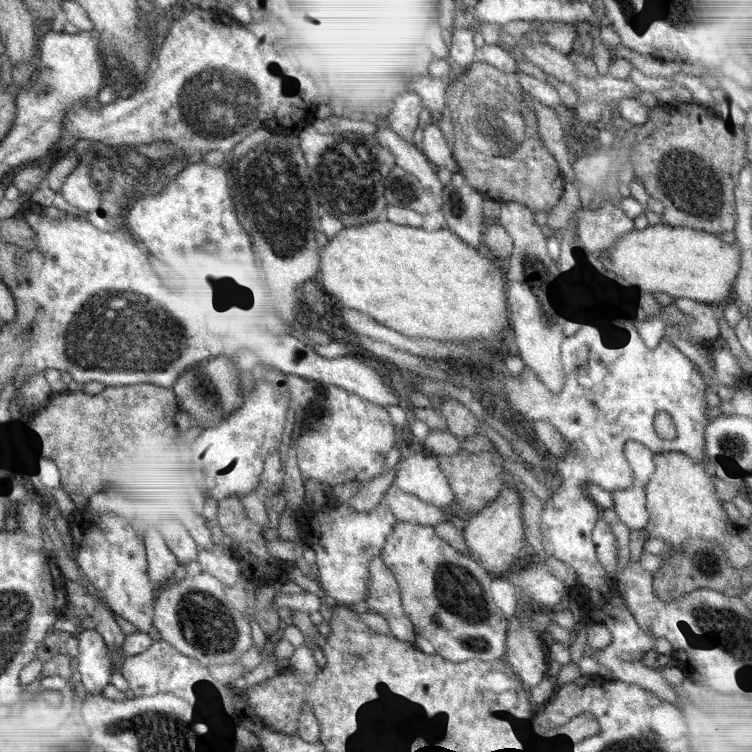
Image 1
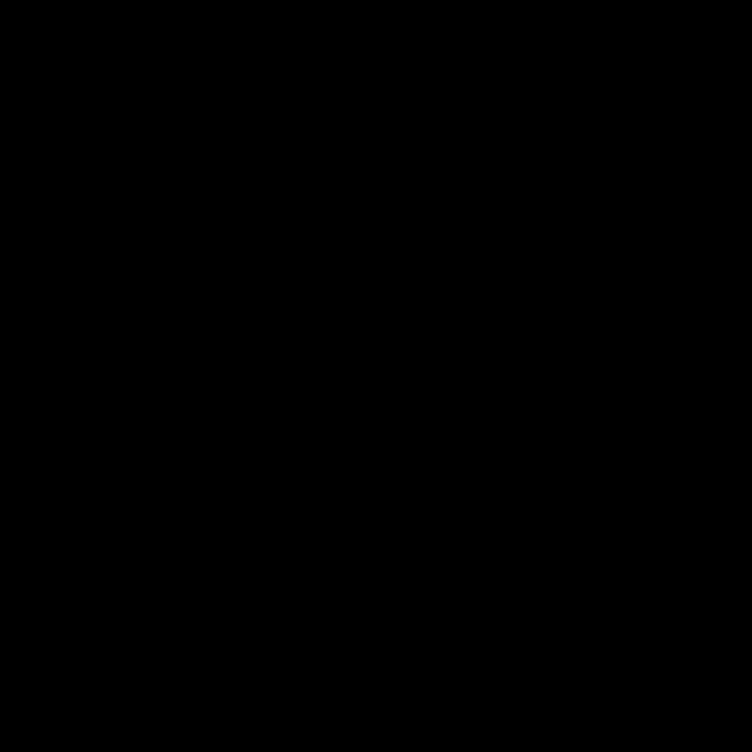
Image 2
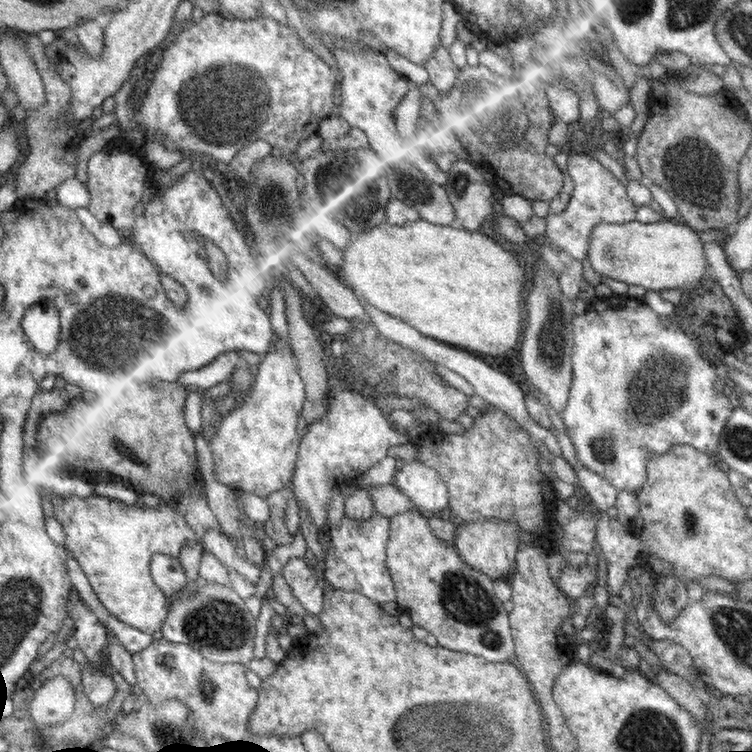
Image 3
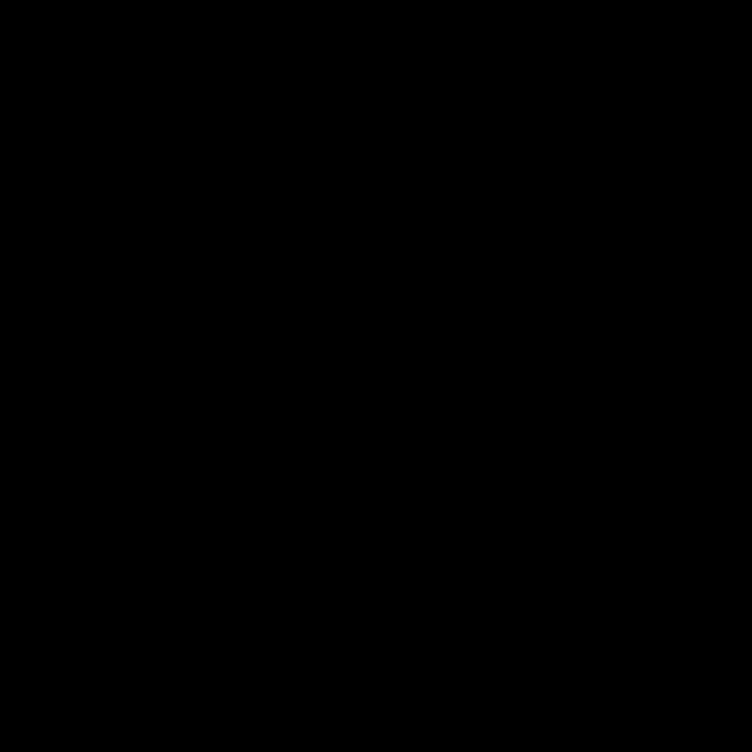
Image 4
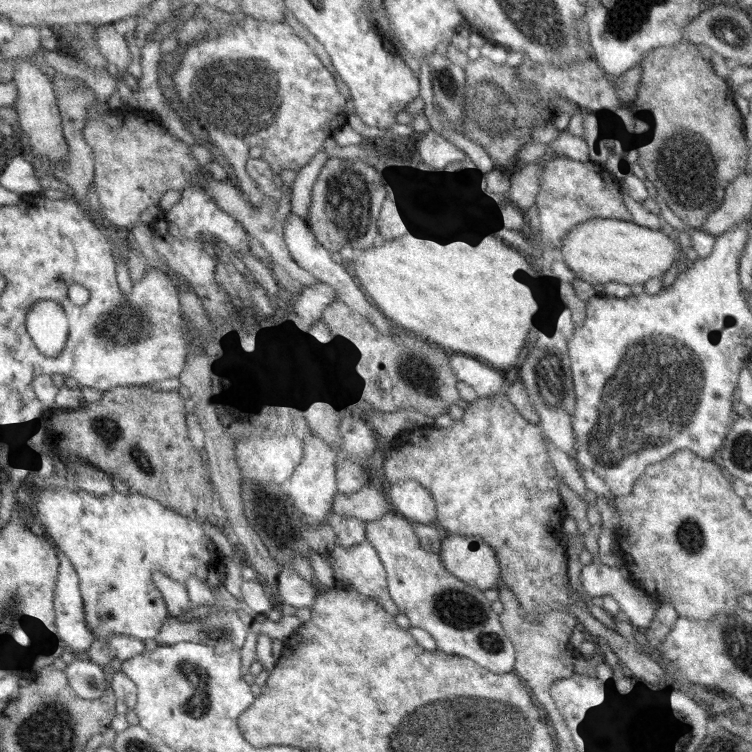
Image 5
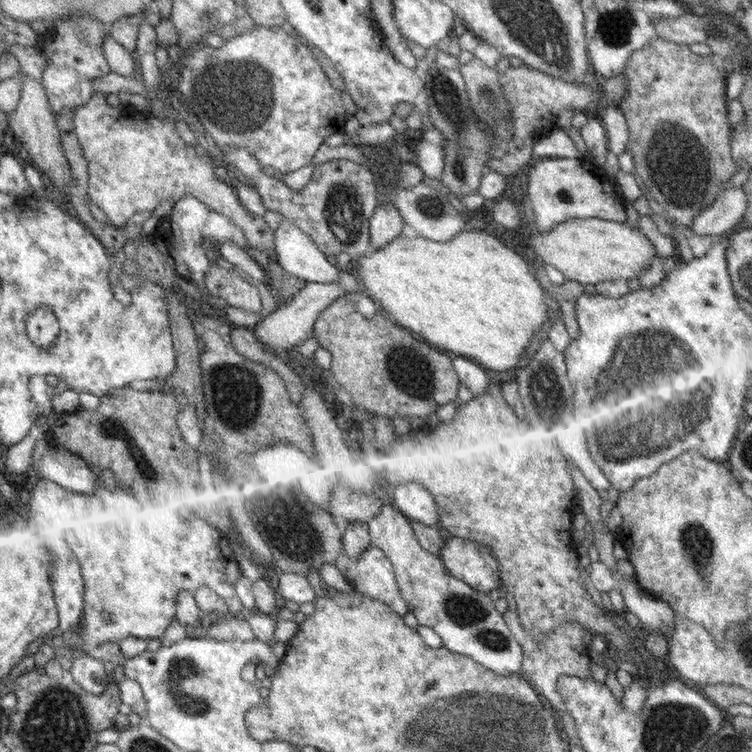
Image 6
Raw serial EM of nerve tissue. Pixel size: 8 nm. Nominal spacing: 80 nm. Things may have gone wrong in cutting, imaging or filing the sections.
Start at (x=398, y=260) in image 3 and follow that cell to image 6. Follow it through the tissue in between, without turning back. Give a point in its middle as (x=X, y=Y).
(x=473, y=296)

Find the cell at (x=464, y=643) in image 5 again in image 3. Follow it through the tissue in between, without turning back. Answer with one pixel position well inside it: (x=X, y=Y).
(x=436, y=588)

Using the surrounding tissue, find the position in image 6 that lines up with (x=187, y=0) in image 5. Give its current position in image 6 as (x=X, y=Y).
(x=181, y=1)

